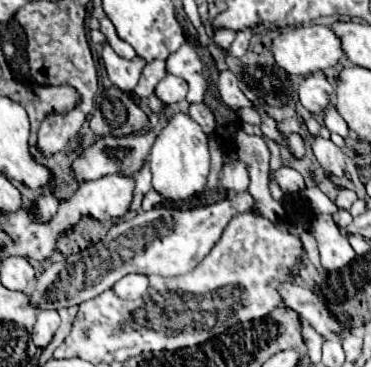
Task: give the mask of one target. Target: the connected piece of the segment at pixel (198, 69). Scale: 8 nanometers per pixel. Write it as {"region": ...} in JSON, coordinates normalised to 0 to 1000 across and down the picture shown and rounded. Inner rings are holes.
{"region":[[[499,114],[485,131],[447,163],[447,191],[469,207],[485,207],[507,223],[507,278],[544,278],[555,256],[555,213],[550,213],[550,180],[528,147],[528,136],[512,114]]]}

